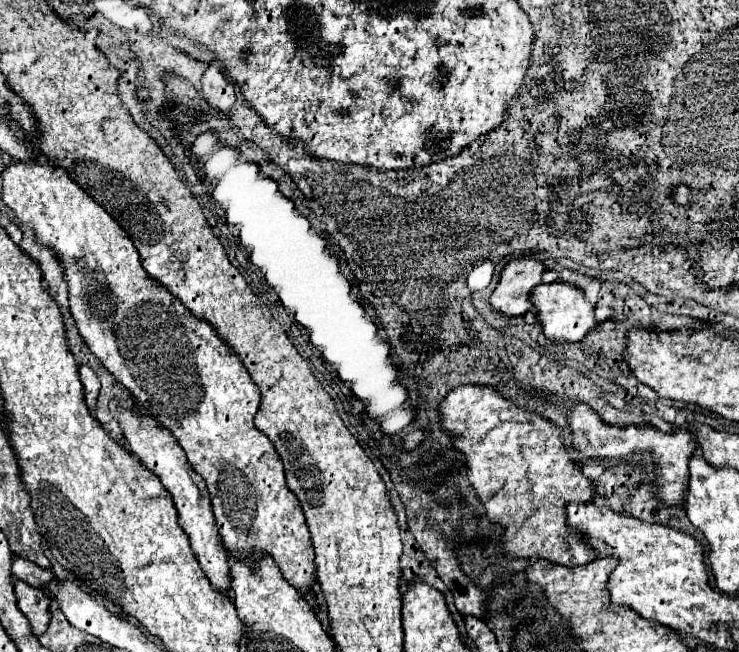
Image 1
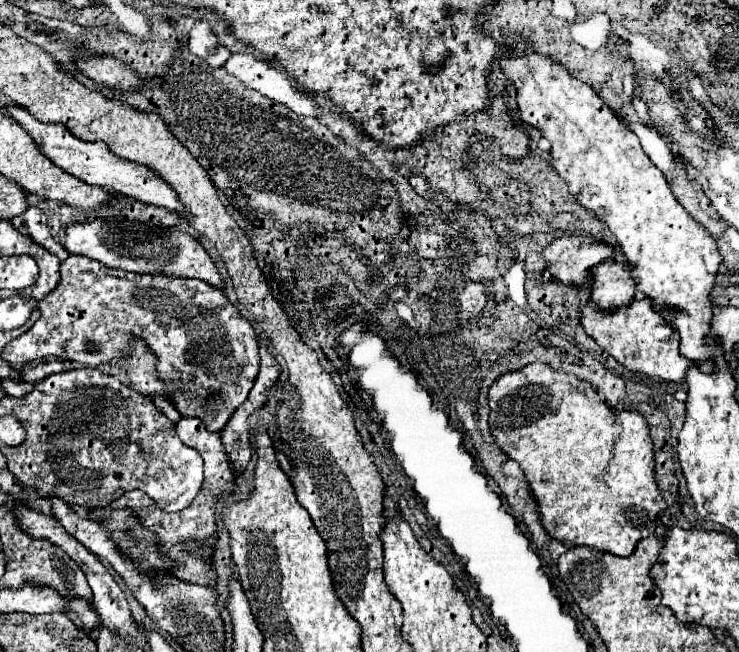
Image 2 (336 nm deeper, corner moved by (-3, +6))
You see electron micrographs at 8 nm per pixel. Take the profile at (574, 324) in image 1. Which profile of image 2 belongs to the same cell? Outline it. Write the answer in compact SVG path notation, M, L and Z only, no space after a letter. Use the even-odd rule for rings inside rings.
M604 261L592 267L590 301L598 309L610 311L614 307L630 305L632 299L634 299L634 283L630 281L626 263Z

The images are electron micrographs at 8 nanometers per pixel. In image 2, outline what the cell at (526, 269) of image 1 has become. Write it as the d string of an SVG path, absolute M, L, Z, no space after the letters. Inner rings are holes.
M562 237L542 251L552 279L564 285L582 285L590 277L590 267L612 257L612 247L594 237Z

